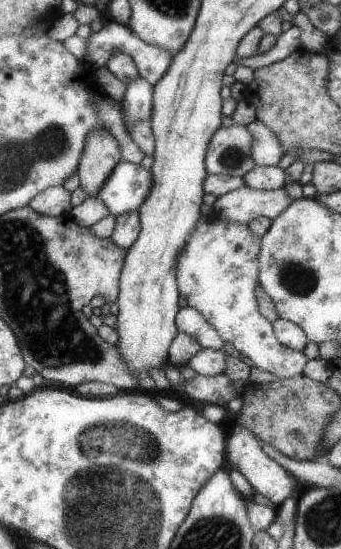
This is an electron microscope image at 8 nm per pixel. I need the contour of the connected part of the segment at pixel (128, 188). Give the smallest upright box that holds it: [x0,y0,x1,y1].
[97,161,154,216]

